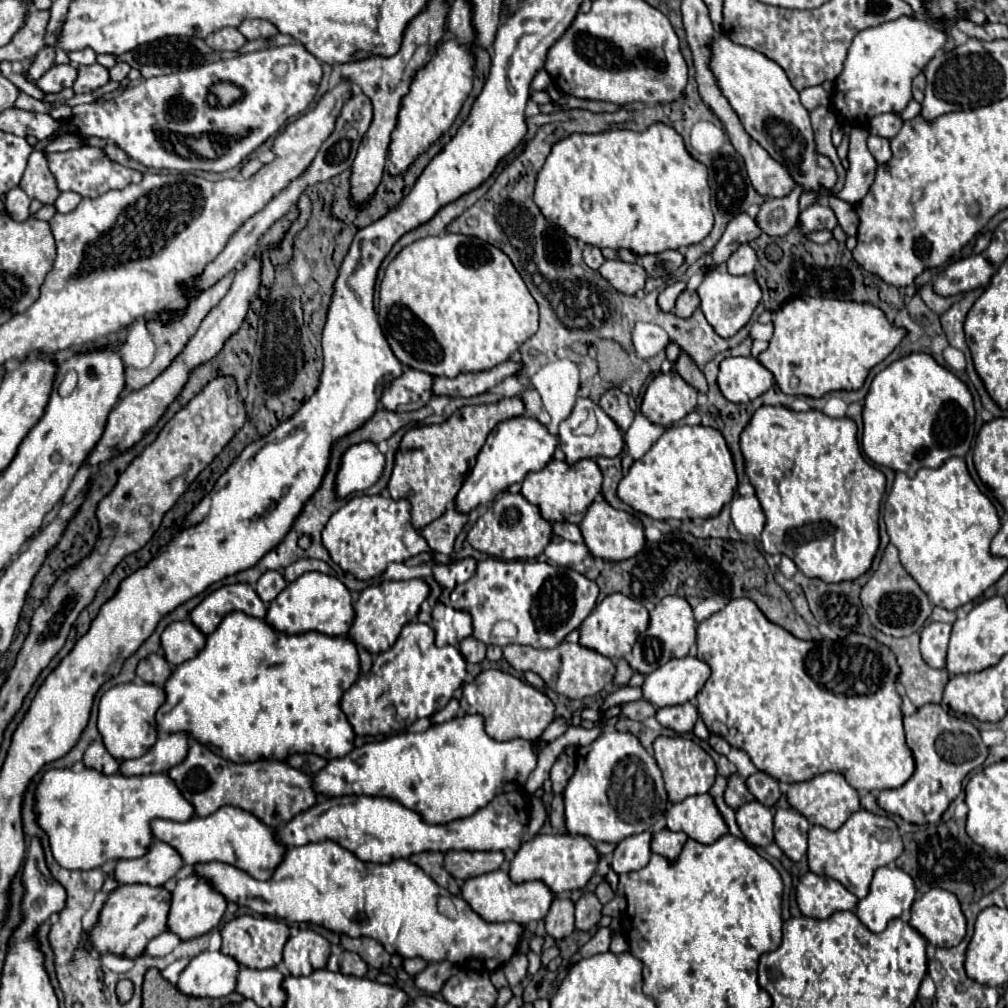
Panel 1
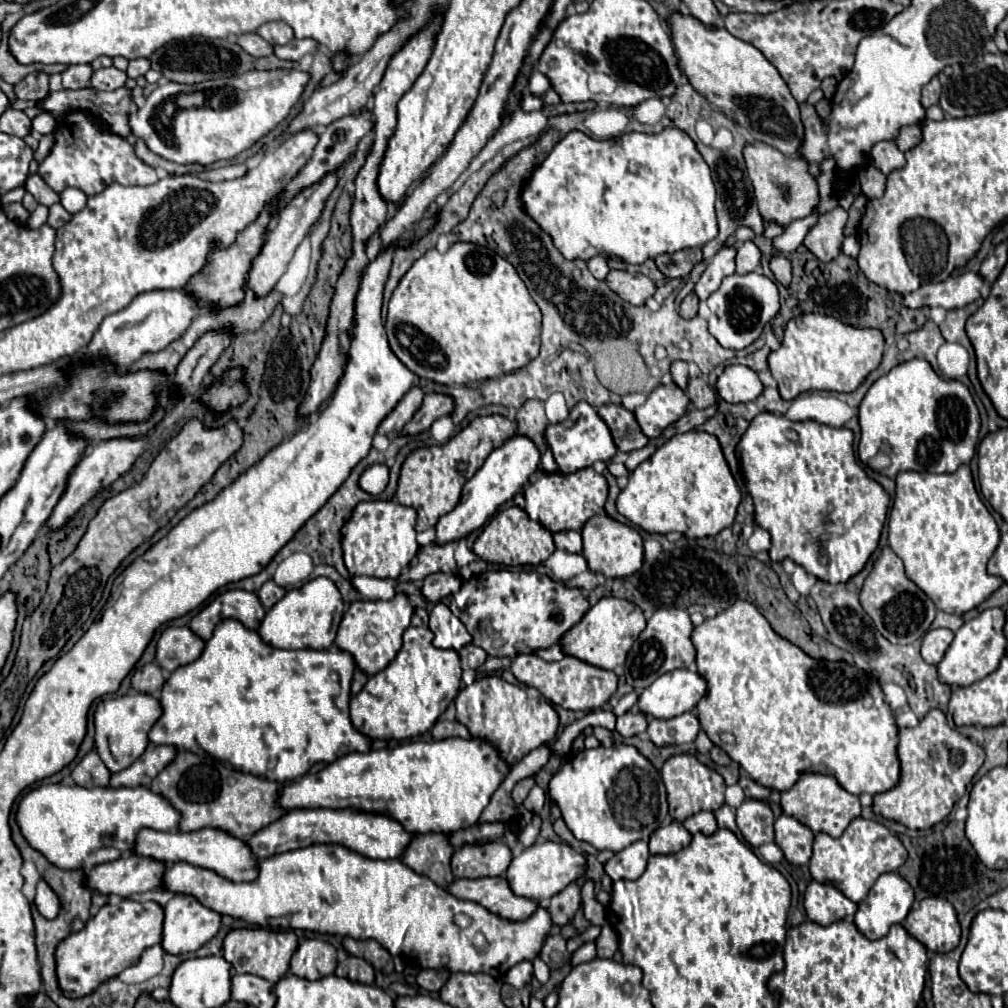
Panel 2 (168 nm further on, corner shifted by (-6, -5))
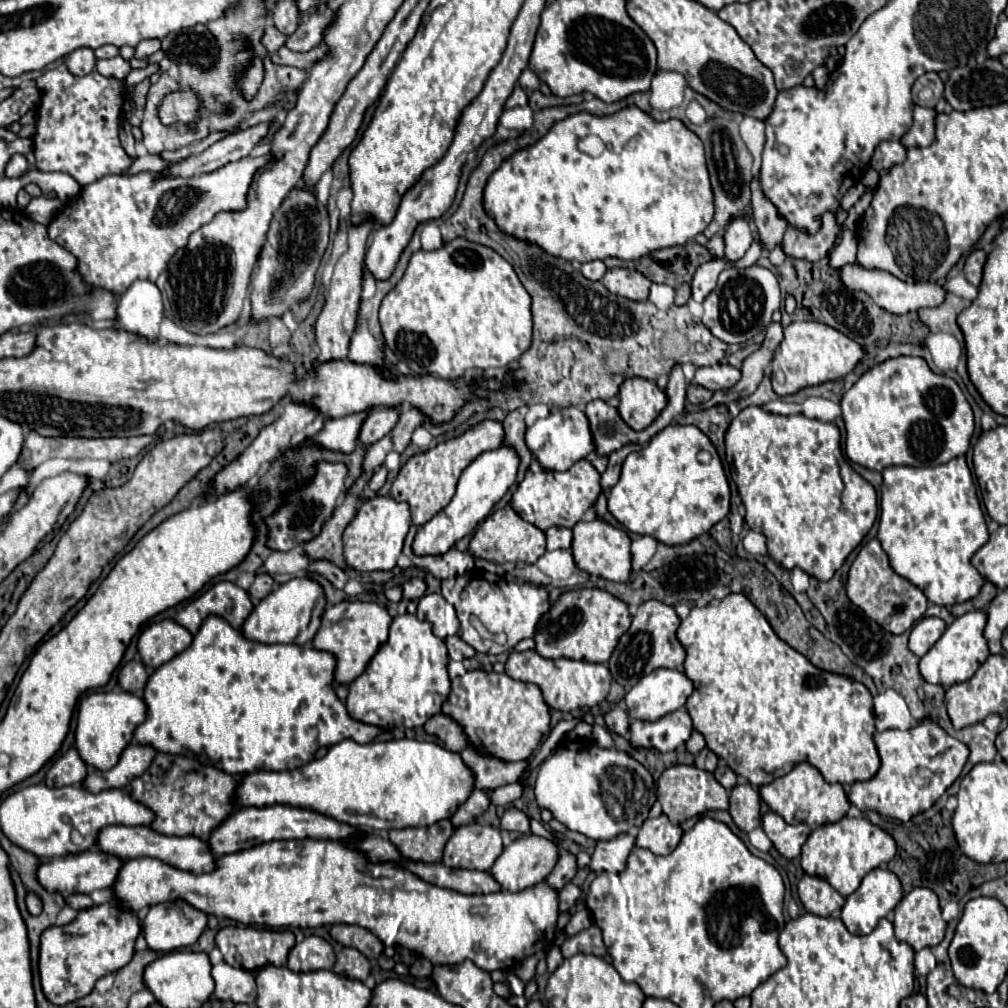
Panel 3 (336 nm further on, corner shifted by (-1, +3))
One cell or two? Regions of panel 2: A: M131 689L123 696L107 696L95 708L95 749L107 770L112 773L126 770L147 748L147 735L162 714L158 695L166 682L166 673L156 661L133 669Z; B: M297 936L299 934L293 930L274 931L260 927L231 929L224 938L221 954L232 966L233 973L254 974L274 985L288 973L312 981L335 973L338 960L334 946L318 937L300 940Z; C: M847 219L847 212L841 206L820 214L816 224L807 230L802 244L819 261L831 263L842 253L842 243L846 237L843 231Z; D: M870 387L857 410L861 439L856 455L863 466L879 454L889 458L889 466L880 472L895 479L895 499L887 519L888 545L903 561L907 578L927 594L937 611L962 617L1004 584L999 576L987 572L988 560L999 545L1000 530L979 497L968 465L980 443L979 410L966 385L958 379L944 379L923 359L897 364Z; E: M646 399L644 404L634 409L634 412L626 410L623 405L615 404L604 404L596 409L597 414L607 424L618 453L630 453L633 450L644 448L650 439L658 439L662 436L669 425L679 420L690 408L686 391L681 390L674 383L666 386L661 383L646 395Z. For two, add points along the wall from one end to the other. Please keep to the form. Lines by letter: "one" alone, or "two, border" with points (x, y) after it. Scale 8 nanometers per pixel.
A: two, border (131, 687), (134, 687), (139, 692), (156, 696)
B: two, border (299, 939), (290, 957), (290, 972)
C: one
D: two, border (967, 465), (962, 464), (955, 471), (944, 473), (905, 470), (893, 478)
E: two, border (632, 412), (640, 431), (649, 439)

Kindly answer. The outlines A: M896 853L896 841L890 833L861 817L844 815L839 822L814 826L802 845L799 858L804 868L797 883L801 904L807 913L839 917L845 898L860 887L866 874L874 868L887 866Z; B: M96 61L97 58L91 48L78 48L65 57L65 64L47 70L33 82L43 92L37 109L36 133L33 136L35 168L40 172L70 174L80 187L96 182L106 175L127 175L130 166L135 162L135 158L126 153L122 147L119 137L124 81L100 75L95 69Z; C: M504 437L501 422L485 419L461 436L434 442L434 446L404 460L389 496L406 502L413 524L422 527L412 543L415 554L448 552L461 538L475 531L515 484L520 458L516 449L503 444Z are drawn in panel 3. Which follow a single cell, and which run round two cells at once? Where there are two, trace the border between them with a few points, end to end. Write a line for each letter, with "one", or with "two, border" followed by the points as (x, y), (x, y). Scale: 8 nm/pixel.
A: two, border (802, 874), (807, 873), (825, 879), (844, 899)
B: two, border (65, 64), (74, 75), (84, 75), (94, 69)
C: two, border (502, 445), (482, 451), (459, 475), (455, 491), (448, 503), (421, 525)

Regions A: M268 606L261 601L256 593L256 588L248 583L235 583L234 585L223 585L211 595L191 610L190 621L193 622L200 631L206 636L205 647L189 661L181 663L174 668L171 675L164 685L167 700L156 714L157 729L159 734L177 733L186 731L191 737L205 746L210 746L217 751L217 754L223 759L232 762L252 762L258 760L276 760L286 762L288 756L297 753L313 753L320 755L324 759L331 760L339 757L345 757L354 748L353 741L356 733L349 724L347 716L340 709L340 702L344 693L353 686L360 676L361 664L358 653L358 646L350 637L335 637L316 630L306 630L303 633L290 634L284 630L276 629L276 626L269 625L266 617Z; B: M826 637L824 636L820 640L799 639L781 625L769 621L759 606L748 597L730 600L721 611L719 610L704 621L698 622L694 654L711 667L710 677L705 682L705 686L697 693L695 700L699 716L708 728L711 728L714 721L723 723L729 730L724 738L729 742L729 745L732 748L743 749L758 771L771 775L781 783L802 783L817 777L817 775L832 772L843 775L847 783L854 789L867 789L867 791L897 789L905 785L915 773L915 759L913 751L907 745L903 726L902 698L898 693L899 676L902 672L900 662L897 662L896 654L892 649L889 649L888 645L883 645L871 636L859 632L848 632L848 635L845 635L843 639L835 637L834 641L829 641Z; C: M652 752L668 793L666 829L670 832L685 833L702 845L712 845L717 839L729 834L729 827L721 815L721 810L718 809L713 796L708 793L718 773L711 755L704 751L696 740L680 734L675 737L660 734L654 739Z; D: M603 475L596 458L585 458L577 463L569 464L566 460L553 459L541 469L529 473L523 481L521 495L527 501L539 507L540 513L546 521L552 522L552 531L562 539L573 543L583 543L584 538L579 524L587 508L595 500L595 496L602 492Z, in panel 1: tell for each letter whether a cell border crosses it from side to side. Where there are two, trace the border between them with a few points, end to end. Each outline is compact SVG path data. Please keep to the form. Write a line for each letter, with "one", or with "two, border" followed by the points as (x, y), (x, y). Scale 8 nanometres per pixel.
A: two, border (263, 618), (251, 616), (240, 610), (232, 610), (208, 636)
B: one
C: two, border (707, 793), (691, 794), (669, 804)
D: two, border (553, 523), (559, 520), (568, 520), (578, 525)

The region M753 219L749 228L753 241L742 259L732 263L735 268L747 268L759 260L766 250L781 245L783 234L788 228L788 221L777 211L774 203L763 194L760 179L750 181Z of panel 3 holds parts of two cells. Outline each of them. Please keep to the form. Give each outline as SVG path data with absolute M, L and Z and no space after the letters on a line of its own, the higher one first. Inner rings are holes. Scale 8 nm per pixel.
M760 179L750 181L753 219L765 250L781 245L788 221L777 211L774 203L763 194Z
M750 222L749 228L751 228L751 233L753 234L752 244L742 259L732 263L735 268L747 268L747 266L754 265L766 251L764 246L762 246L762 242L760 242L759 233L755 223Z

